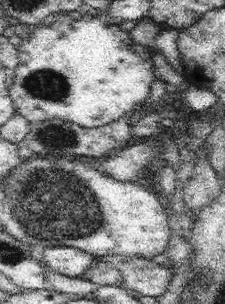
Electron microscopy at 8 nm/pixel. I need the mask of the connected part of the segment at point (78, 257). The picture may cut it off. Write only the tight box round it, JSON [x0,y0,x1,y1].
[43,247,92,277]

